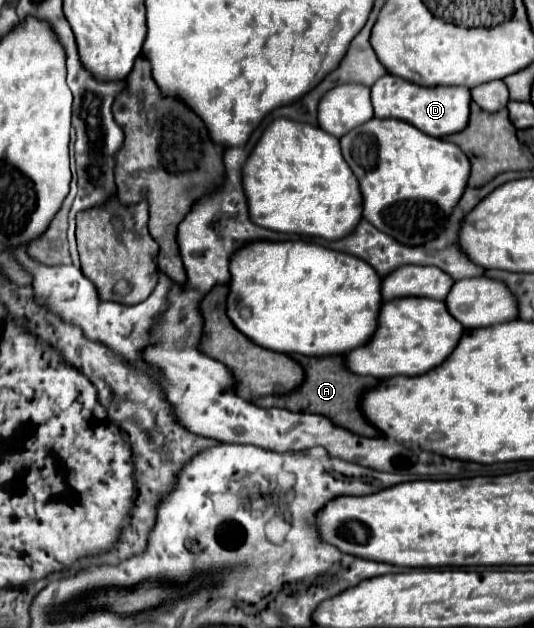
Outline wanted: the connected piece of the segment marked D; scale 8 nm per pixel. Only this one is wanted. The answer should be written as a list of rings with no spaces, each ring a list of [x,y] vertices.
[[[395,75],[377,79],[371,87],[371,103],[375,117],[407,121],[431,137],[447,137],[463,131],[471,113],[471,95],[467,87],[421,87]]]

